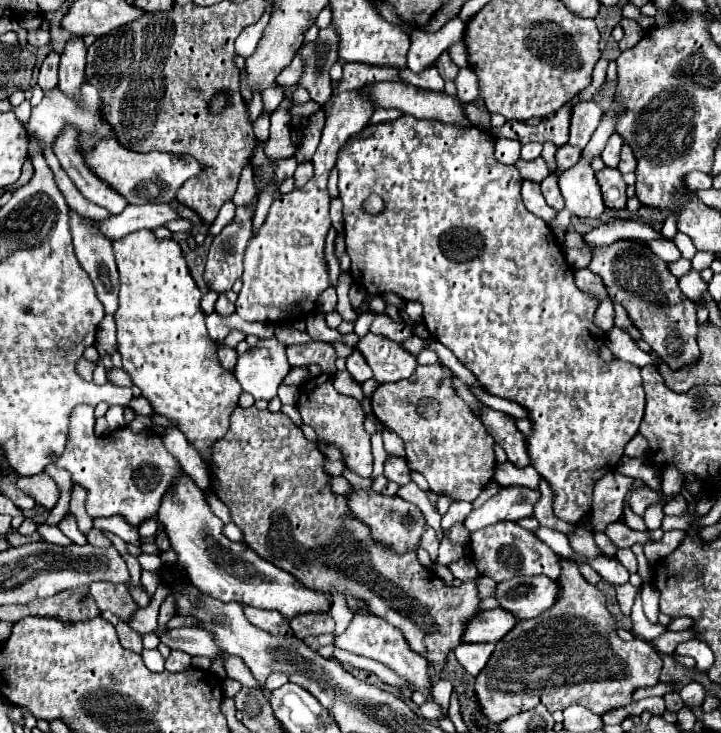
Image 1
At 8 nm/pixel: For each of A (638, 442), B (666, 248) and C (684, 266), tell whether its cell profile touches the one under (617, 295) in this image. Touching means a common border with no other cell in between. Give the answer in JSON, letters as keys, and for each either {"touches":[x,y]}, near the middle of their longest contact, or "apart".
{"A":"apart","B":{"touches":[655,253]},"C":{"touches":[671,272]}}

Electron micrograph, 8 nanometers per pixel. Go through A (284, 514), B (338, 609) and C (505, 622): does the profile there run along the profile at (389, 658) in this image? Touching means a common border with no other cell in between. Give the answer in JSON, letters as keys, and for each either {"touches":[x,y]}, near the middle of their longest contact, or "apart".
{"A":{"touches":[402,634]},"B":{"touches":[346,629]},"C":"apart"}

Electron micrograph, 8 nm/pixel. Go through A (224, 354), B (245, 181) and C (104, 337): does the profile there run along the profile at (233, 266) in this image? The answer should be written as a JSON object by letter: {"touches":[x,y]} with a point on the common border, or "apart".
{"A":"apart","B":{"touches":[245,203]},"C":"apart"}

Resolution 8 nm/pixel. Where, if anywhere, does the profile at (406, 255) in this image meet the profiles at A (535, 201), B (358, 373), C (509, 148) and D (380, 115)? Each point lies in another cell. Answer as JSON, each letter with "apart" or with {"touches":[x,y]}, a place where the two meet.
{"A":{"touches":[528,209]},"B":"apart","C":{"touches":[498,158]},"D":{"touches":[387,121]}}

